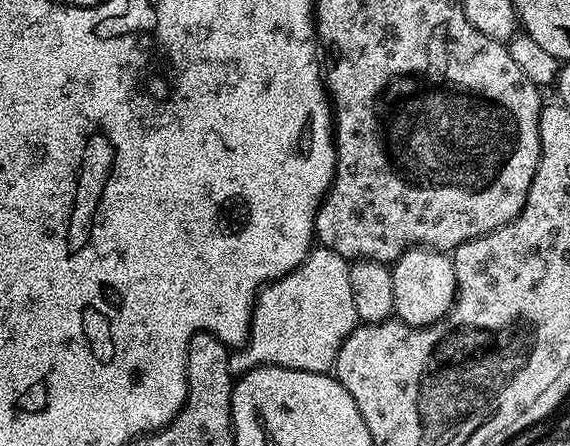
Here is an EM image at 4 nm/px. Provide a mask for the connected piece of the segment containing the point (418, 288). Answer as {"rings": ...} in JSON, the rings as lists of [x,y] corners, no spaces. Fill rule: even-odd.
{"rings":[[[412,246],[391,266],[393,314],[410,326],[428,326],[443,318],[455,303],[455,264],[444,251]]]}

